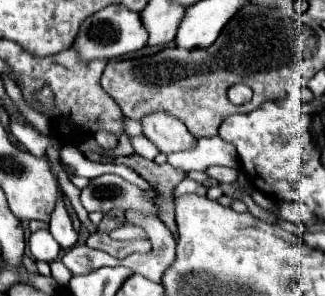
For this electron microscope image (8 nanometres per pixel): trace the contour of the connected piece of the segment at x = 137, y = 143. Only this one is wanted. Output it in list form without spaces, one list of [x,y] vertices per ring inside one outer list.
[[[144,135],[132,137],[132,145],[134,145],[136,153],[138,153],[140,157],[144,157],[144,159],[154,159],[154,157],[160,153],[160,149],[158,149],[150,139],[146,139]]]

